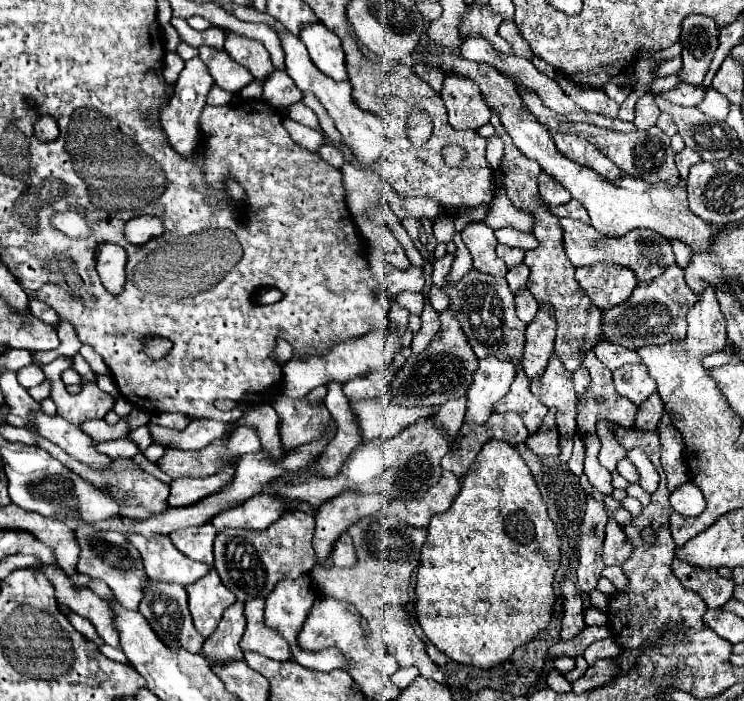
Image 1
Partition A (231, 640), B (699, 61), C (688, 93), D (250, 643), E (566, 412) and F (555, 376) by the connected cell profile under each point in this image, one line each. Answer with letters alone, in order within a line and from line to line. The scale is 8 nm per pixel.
A
B
C
D
E F

